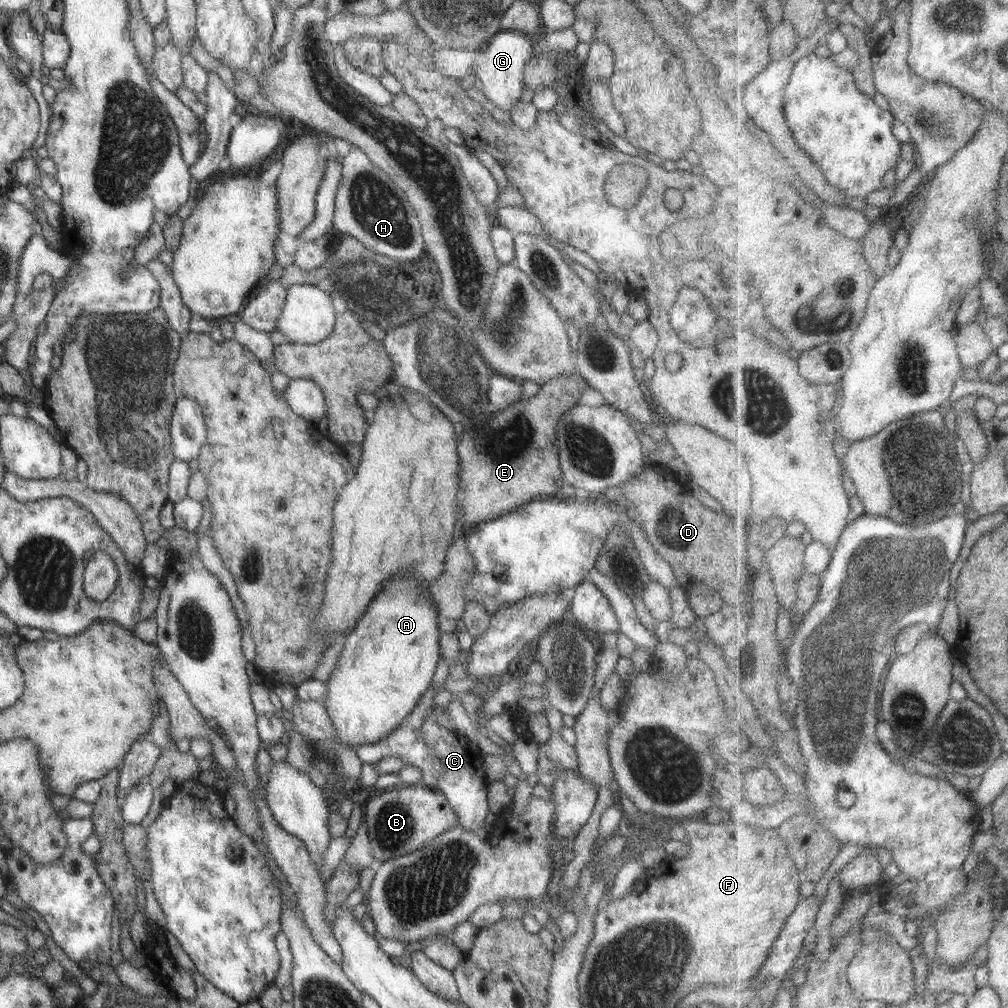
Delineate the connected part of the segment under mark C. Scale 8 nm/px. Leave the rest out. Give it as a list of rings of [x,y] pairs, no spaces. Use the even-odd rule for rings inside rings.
[[[432,706],[432,711],[423,718],[422,726],[418,729],[402,726],[394,729],[388,737],[382,738],[376,744],[362,744],[354,750],[360,760],[366,764],[376,764],[386,756],[396,756],[404,762],[404,767],[420,768],[423,784],[430,788],[442,790],[449,805],[458,815],[458,824],[468,831],[484,832],[487,828],[486,816],[490,811],[487,796],[489,783],[482,766],[482,751],[472,745],[468,737],[458,731],[456,727],[446,728],[440,725],[434,716],[446,714],[451,719],[447,706]]]

